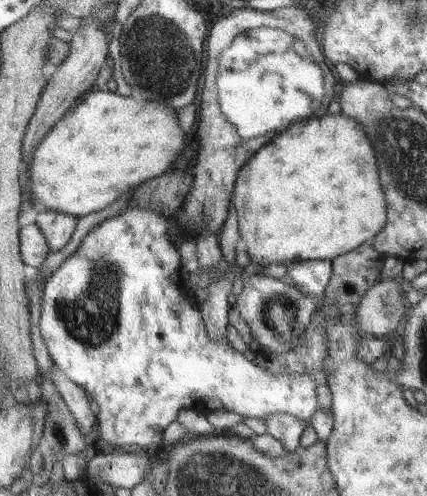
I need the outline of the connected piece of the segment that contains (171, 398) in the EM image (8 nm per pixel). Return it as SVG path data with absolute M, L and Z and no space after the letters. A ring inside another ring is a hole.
M127 207L119 215L106 218L89 231L76 253L68 257L57 270L53 271L45 282L44 294L41 297L40 333L54 363L58 364L68 379L74 381L76 385L80 385L90 399L94 399L98 403L99 409L96 417L102 441L106 441L108 445L125 447L125 449L128 446L136 446L138 449L157 451L163 443L163 429L177 419L178 412L183 407L194 408L204 414L212 410L233 411L238 415L261 420L271 413L288 413L296 419L307 421L309 425L312 416L319 410L317 399L321 396L320 388L324 386L331 372L330 358L325 358L321 370L312 375L296 372L272 374L244 357L244 354L231 346L230 342L226 342L225 338L217 339L217 341L210 339L201 316L201 310L196 306L190 289L171 282L170 276L181 267L181 263L179 252L176 251L174 243L170 241L168 226L166 226L168 225L167 218L153 209L142 209L141 207Z

